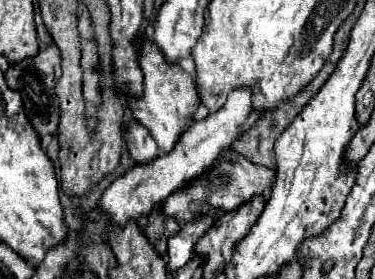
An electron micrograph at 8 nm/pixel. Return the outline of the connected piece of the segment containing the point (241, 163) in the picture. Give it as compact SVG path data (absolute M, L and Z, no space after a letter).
M234 151L220 153L212 169L202 173L200 177L208 177L208 173L228 173L228 185L224 185L220 193L206 197L208 205L226 211L248 203L254 195L268 195L274 181L274 169L254 165Z

